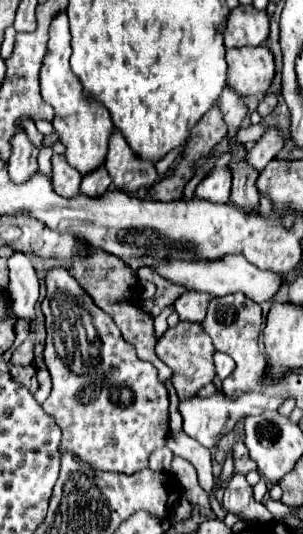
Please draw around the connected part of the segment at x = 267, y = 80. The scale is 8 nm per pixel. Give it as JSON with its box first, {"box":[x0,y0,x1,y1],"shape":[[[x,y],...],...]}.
{"box":[226,46,274,96],"shape":[[[244,46],[226,52],[228,62],[228,84],[240,96],[266,94],[274,78],[272,52],[264,46]]]}

